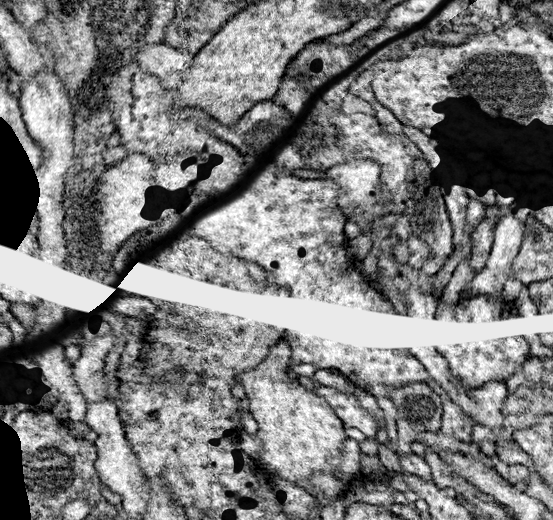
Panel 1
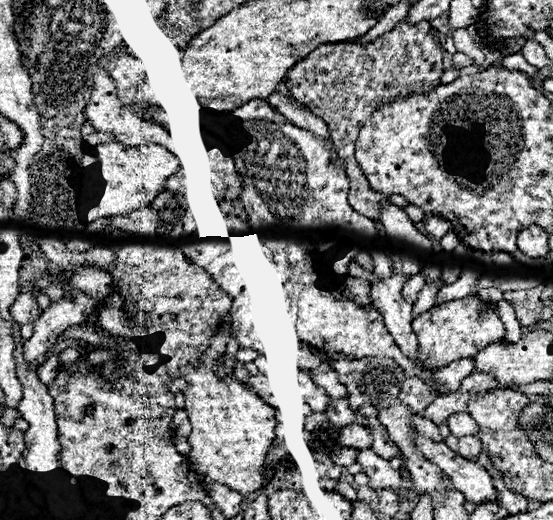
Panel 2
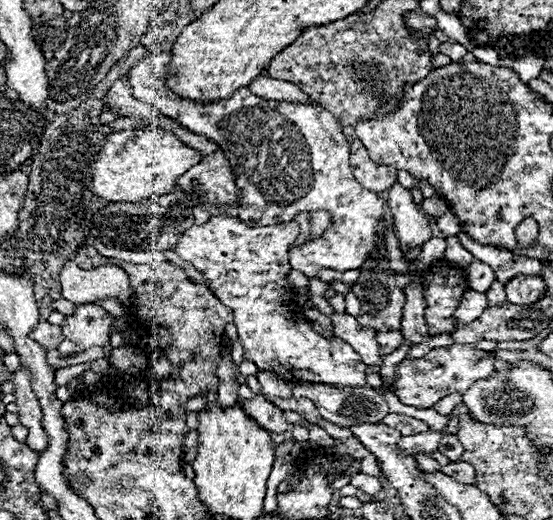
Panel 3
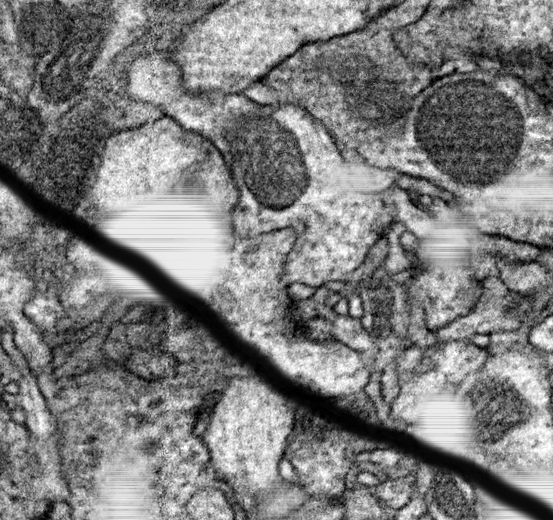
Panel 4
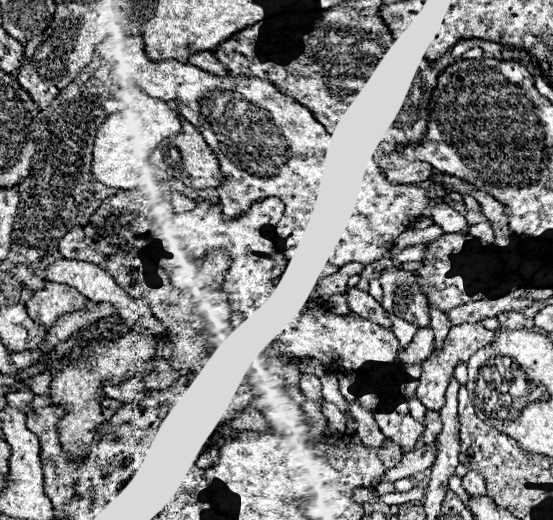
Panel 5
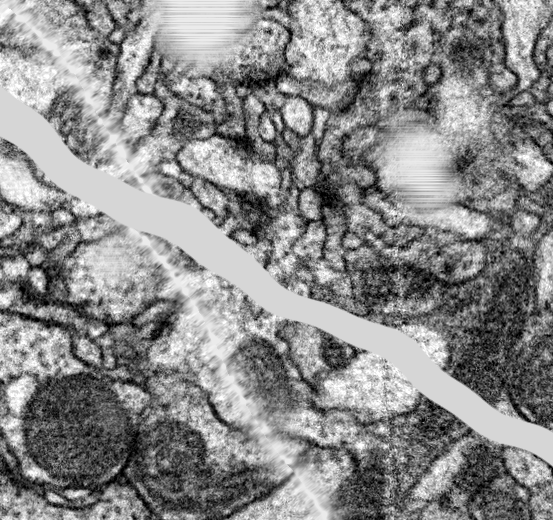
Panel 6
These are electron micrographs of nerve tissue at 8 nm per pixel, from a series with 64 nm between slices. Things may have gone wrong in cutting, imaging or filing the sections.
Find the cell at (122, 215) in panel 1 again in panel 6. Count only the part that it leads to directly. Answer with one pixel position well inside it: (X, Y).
(382, 381)

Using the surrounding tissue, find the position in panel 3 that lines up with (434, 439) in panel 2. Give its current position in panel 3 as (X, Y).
(425, 463)

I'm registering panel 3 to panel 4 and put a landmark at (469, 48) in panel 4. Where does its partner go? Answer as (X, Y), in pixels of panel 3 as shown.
(465, 39)

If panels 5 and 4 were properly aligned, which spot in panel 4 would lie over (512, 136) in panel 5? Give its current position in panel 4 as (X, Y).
(487, 142)

